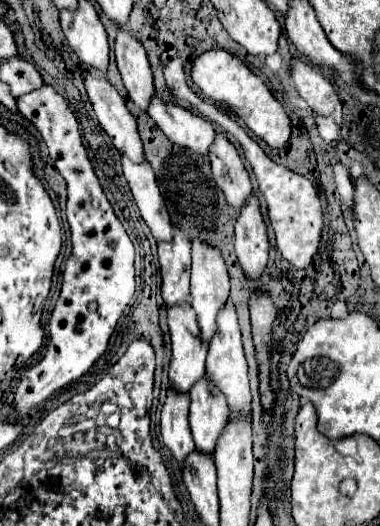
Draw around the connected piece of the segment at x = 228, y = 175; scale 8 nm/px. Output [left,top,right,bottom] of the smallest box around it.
[209,133,251,209]

